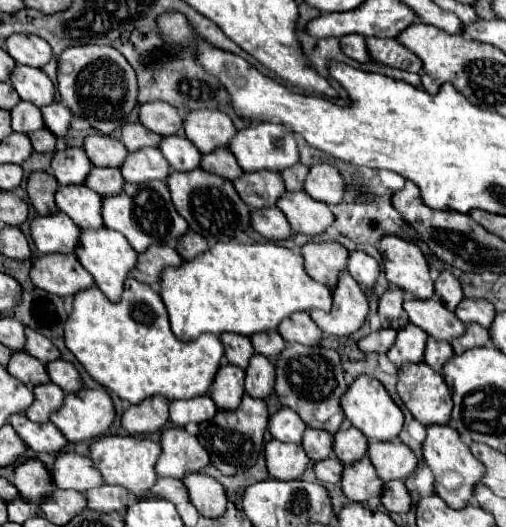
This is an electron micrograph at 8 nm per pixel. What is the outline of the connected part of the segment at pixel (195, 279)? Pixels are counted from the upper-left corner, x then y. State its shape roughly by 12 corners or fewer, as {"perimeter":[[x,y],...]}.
{"perimeter":[[217,242],[163,272],[183,342],[253,336],[333,300],[301,254]]}

